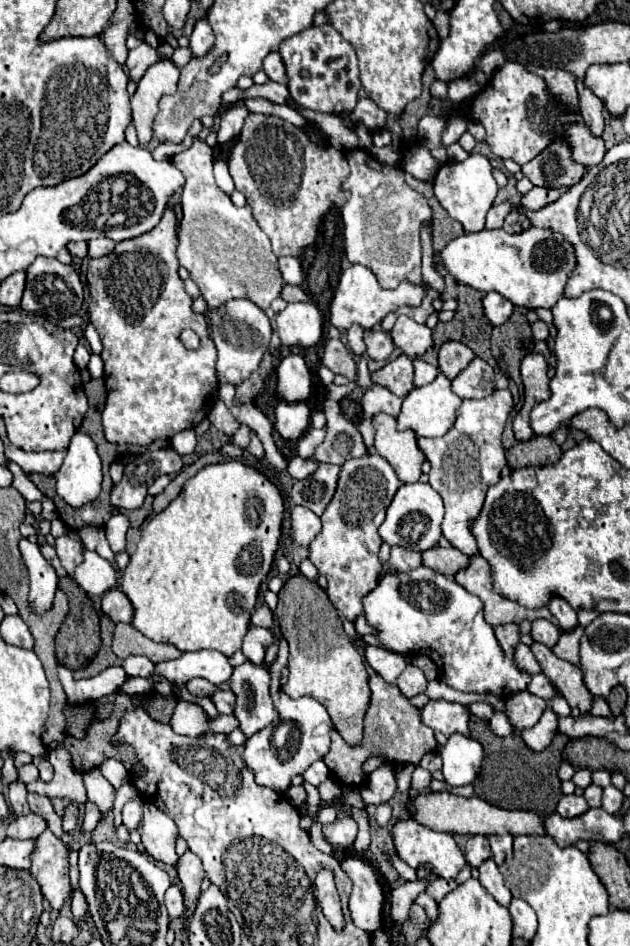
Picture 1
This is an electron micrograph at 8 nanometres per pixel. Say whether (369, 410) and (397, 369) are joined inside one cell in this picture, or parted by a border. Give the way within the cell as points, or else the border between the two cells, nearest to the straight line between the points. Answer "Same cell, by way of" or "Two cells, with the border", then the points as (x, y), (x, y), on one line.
Two cells, with the border (373, 383), (385, 386), (390, 392), (403, 399)

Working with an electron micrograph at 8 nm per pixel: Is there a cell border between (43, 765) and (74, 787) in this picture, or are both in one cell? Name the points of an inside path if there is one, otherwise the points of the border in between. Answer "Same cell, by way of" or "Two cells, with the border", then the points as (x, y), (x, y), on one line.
Two cells, with the border (39, 779), (49, 783), (53, 780), (54, 767), (51, 760)

